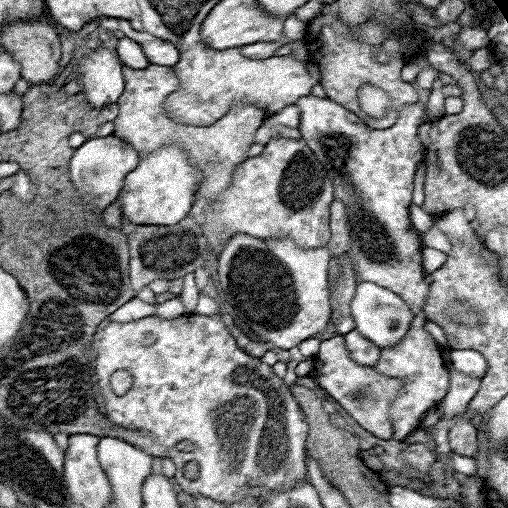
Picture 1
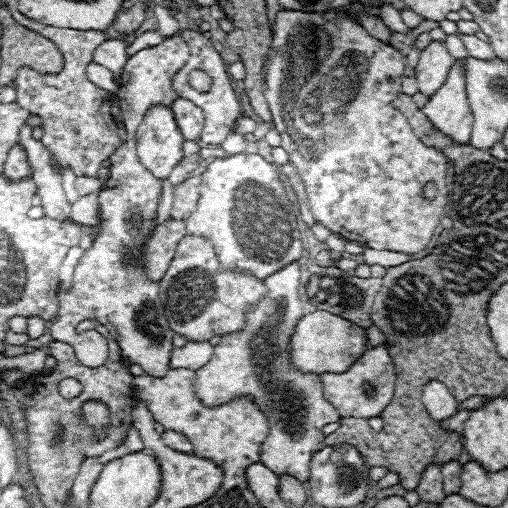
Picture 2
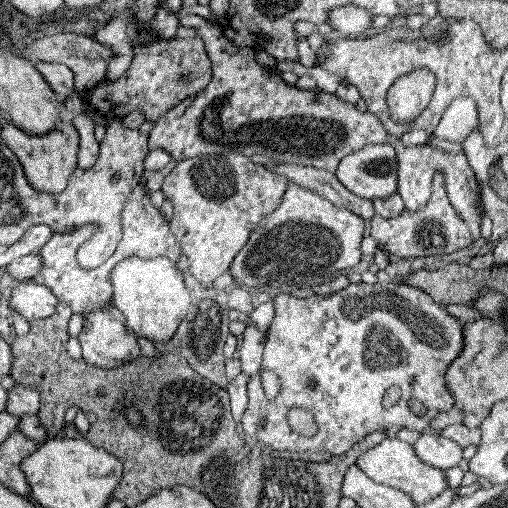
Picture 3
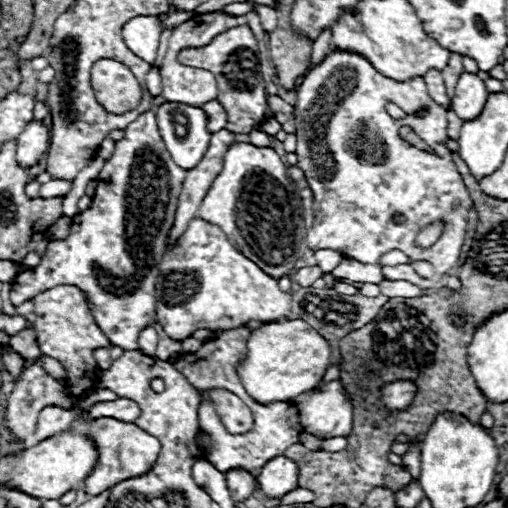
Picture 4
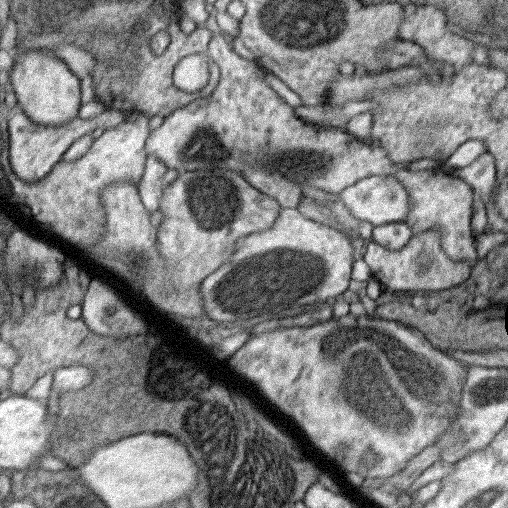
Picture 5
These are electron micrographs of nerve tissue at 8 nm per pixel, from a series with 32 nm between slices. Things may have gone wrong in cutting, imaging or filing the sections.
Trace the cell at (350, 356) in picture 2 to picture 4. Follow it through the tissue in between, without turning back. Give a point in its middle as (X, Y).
(285, 358)

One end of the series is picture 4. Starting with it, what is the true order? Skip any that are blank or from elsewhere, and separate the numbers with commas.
4, 3, 1, 5, 2

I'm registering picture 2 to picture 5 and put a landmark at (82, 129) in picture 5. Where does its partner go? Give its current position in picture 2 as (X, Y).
(155, 442)

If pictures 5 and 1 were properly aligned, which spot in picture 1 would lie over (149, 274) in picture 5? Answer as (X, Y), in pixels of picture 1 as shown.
(213, 180)

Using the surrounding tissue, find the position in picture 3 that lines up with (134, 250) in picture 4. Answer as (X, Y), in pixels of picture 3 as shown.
(248, 129)

